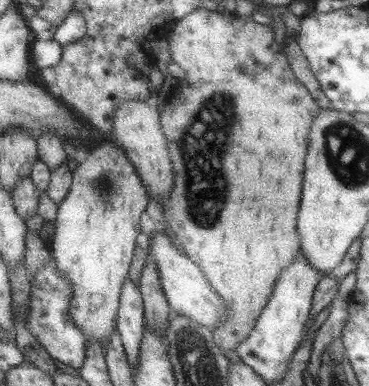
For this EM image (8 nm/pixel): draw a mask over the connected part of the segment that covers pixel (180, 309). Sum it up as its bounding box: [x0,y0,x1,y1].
[148,231,228,330]

